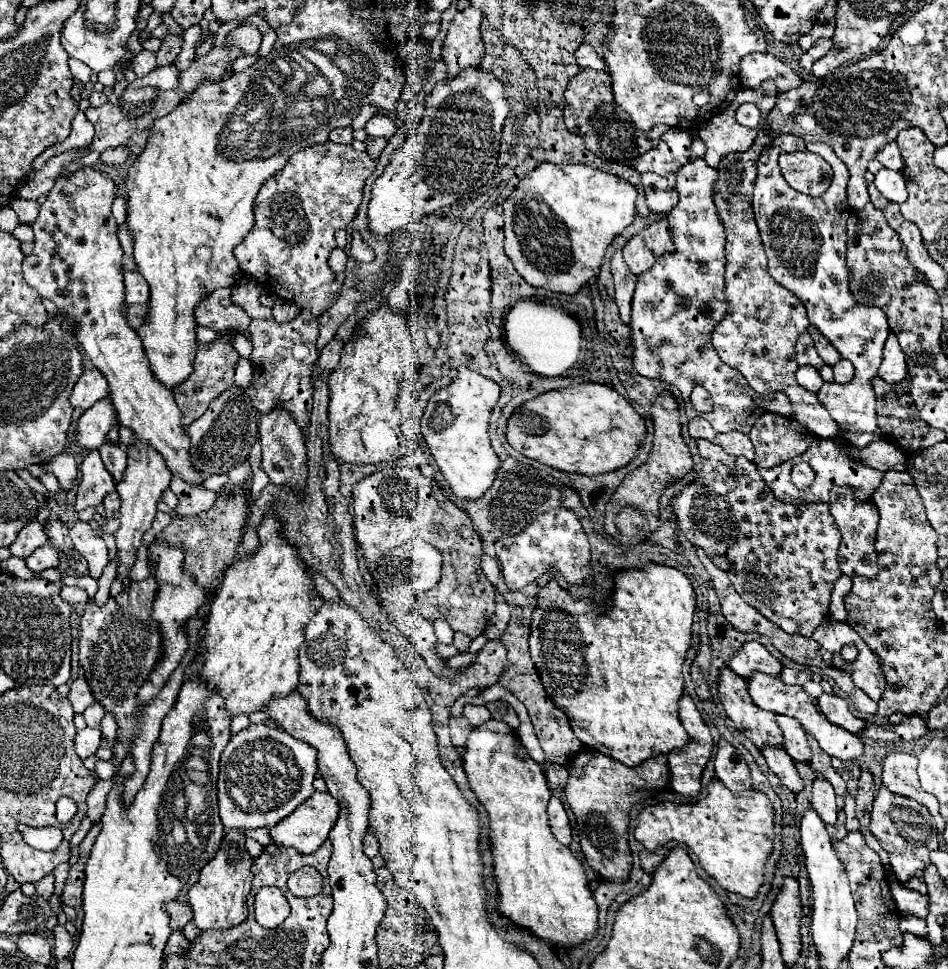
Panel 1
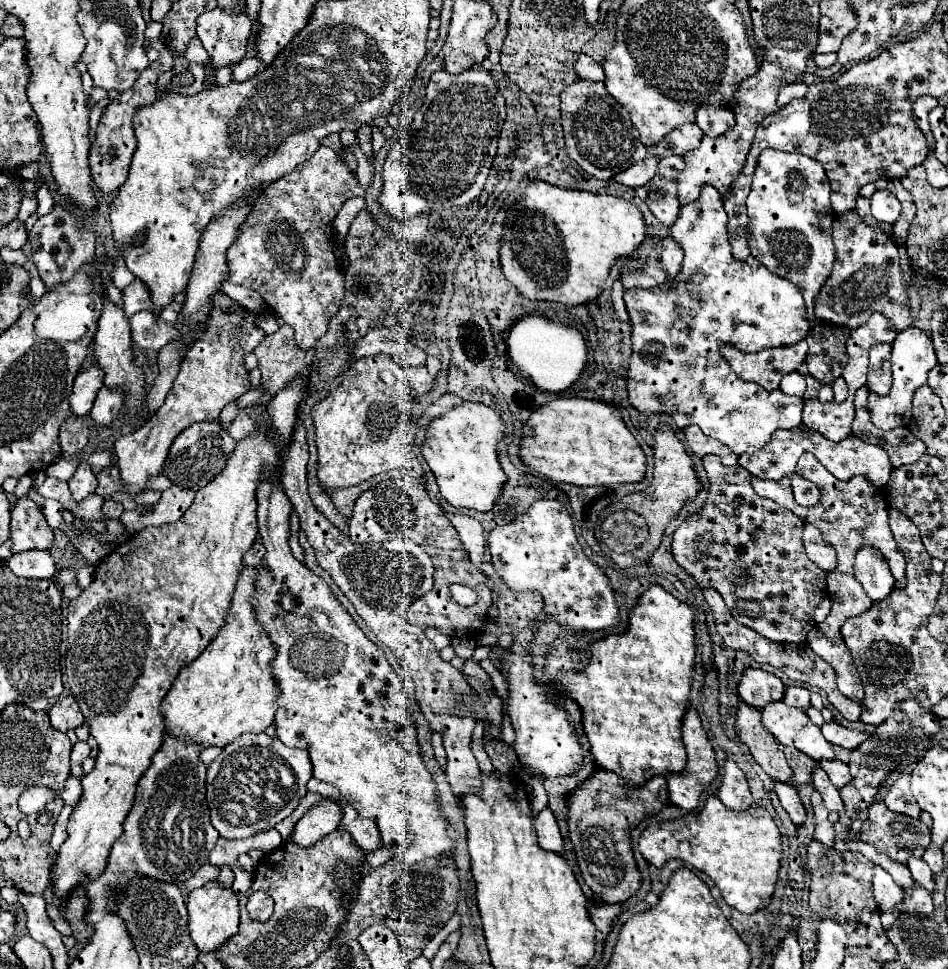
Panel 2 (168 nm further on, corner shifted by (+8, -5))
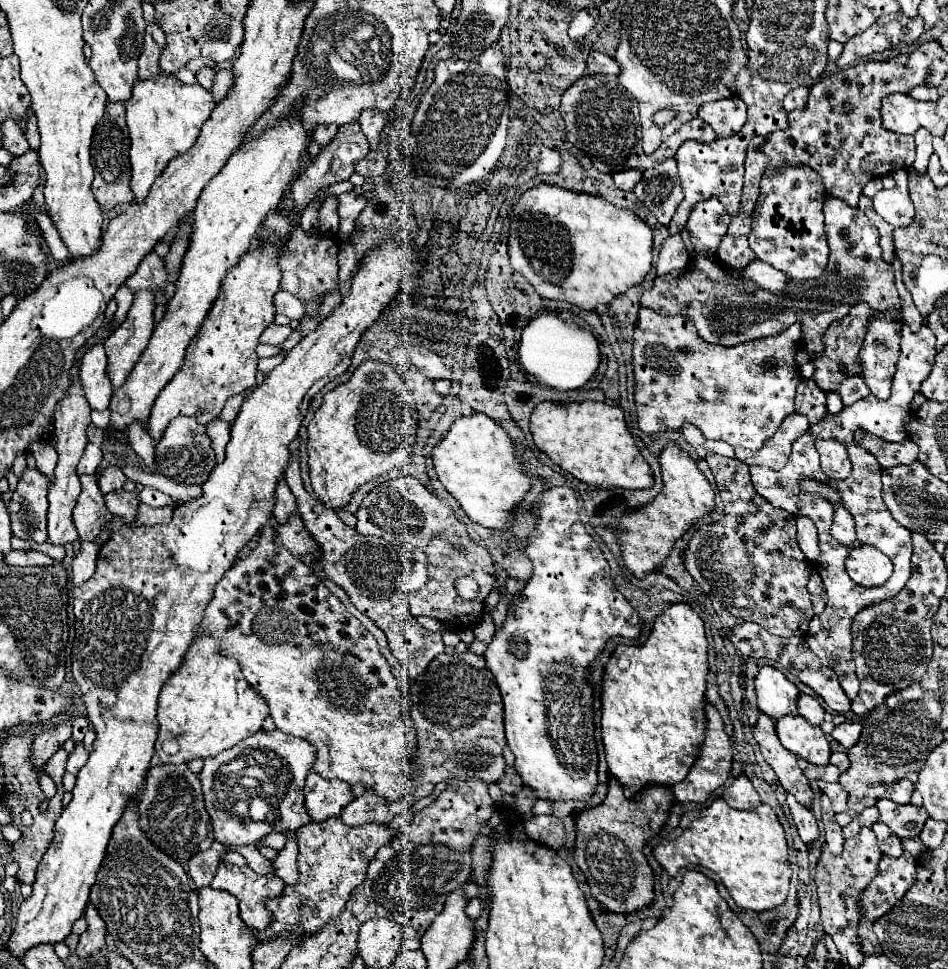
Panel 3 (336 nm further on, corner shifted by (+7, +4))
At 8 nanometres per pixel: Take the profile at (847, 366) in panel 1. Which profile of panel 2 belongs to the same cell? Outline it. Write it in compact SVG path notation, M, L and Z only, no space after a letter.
M840 376L838 380L834 380L832 384L832 390L834 390L834 402L844 402L846 396L848 396L848 386L846 386L846 380Z

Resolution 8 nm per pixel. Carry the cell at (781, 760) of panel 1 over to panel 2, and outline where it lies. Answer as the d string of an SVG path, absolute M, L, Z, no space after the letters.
M776 782L776 794L780 798L782 808L788 812L788 816L792 818L792 822L796 826L804 826L806 822L806 810L802 806L802 800L796 792L796 788L792 784L784 784L784 782Z

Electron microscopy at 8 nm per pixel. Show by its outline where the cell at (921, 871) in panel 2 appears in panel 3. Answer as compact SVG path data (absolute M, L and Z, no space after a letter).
M905 839L905 841L903 841L903 849L917 859L917 857L925 851L925 845L921 843L921 839Z

